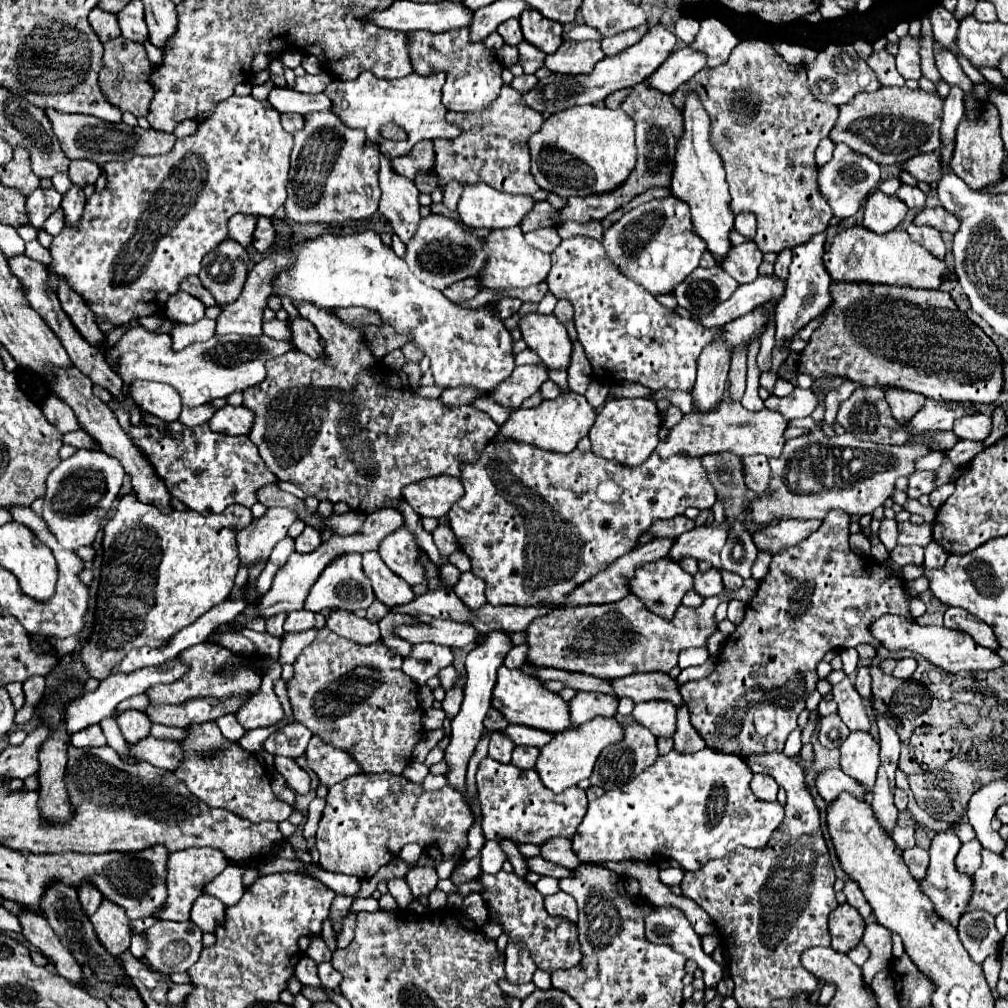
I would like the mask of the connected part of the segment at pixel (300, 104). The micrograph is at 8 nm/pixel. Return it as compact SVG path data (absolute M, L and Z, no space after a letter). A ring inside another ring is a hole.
M272 87L268 101L280 113L292 111L292 113L306 115L306 113L312 113L312 111L330 109L330 99L324 93L310 95L310 93L300 93L296 89L286 89L286 87Z

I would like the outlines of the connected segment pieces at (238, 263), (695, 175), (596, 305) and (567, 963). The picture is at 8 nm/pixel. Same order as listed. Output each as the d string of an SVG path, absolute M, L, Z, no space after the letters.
M232 239L222 241L222 245L204 257L198 277L216 299L216 305L222 307L238 299L246 281L248 263L248 251Z
M690 93L686 97L682 117L684 117L684 135L678 141L678 155L676 155L676 167L674 167L670 189L678 199L682 199L690 205L692 223L694 223L696 233L708 243L708 251L712 251L712 255L720 263L730 249L728 231L734 225L734 215L730 211L730 193L728 193L726 173L724 173L720 155L708 143L710 117L702 109L698 95Z
M572 237L552 251L552 269L546 277L556 299L568 299L574 305L574 323L578 339L592 363L594 375L600 379L632 381L648 389L680 389L694 387L698 357L702 349L718 339L726 341L728 351L748 351L754 339L762 339L776 303L758 305L750 313L728 321L722 327L706 329L698 319L682 319L676 311L660 305L656 297L646 293L638 283L624 277L606 257L600 241L592 237Z
M498 871L496 875L482 873L480 883L482 899L490 917L502 925L502 931L510 939L508 943L518 943L530 951L530 957L534 959L538 969L552 973L556 969L570 969L578 965L578 961L582 959L582 951L578 945L578 925L550 917L544 909L544 897L532 883L518 877L516 873L506 871Z

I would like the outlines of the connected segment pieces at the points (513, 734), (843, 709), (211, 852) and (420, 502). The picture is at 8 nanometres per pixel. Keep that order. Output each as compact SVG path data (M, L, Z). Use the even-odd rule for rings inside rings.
M508 725L504 729L504 733L516 745L538 747L538 749L542 749L544 745L548 745L554 739L554 733L546 733L546 731L540 731L540 729L530 729L530 727L524 727L524 725Z
M848 677L842 683L836 683L832 687L832 695L834 695L834 701L838 703L838 713L850 731L854 731L854 729L868 731L870 729L870 721L868 721L862 697L858 695L858 691L854 689L854 685Z
M198 847L198 849L182 849L178 853L172 853L168 859L168 901L166 909L156 913L158 919L172 919L172 921L188 921L190 909L194 905L194 899L198 899L204 893L204 887L218 877L228 867L226 857L222 857L222 851L212 847Z
M438 475L408 485L402 495L418 515L440 519L450 511L454 501L462 499L462 481L450 475Z

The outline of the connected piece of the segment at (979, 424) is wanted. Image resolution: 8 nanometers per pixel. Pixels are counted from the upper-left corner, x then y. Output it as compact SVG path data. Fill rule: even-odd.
M966 415L954 421L954 433L960 439L972 439L972 441L984 441L990 433L992 419L988 415Z

